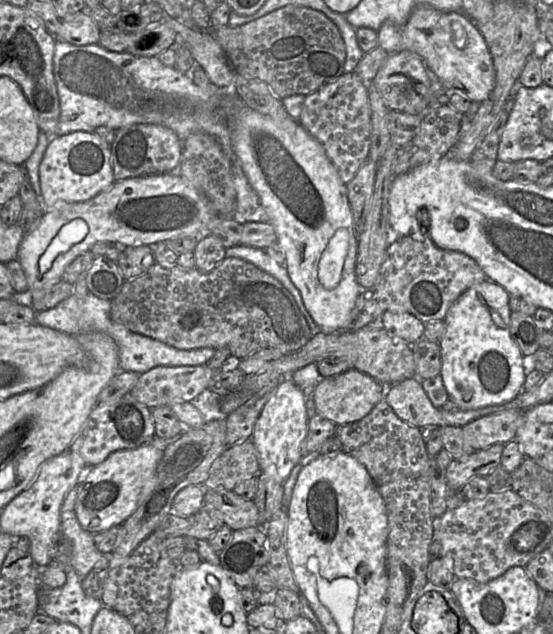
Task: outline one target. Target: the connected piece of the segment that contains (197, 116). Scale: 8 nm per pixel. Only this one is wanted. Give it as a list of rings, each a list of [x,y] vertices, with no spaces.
[[[56,41],[55,43],[55,47],[54,47],[54,57],[53,57],[53,74],[54,74],[54,78],[55,78],[55,82],[56,82],[56,87],[57,87],[57,93],[58,93],[58,96],[59,96],[59,105],[60,105],[60,118],[59,118],[59,123],[58,123],[58,126],[57,126],[57,129],[56,129],[56,136],[47,136],[45,134],[45,132],[43,132],[42,130],[39,131],[39,135],[38,135],[38,142],[37,142],[37,145],[33,151],[33,153],[31,154],[31,156],[25,161],[25,163],[23,164],[24,167],[26,168],[27,170],[27,173],[28,173],[28,176],[29,176],[29,179],[30,179],[30,183],[35,191],[35,194],[36,196],[38,197],[38,201],[40,203],[42,203],[42,196],[41,196],[41,188],[40,188],[40,178],[39,178],[39,167],[40,167],[40,163],[42,161],[42,158],[44,156],[44,153],[46,151],[46,148],[51,140],[52,137],[57,137],[57,136],[62,136],[62,135],[66,135],[68,133],[71,133],[71,132],[74,132],[74,131],[86,131],[86,132],[93,132],[96,128],[100,127],[100,126],[106,126],[106,127],[110,127],[114,130],[119,130],[121,128],[124,128],[124,127],[127,127],[127,126],[131,126],[131,125],[134,125],[134,124],[141,124],[141,123],[147,123],[147,124],[156,124],[156,125],[162,125],[164,127],[167,127],[171,130],[173,130],[177,136],[179,137],[179,139],[184,142],[191,134],[194,134],[194,133],[198,133],[198,132],[205,132],[205,133],[208,133],[210,135],[212,135],[217,141],[218,143],[221,145],[223,151],[227,154],[227,156],[229,157],[230,161],[231,161],[231,164],[232,164],[232,171],[233,171],[233,175],[234,175],[234,183],[235,183],[235,188],[236,188],[236,192],[237,192],[237,213],[236,213],[236,217],[235,217],[235,220],[240,222],[240,223],[246,223],[246,222],[261,222],[261,223],[268,223],[269,222],[269,216],[268,214],[266,213],[264,207],[262,206],[260,200],[259,200],[259,197],[258,195],[256,194],[256,192],[253,190],[253,188],[251,187],[244,171],[243,171],[243,168],[242,168],[242,165],[241,165],[241,162],[240,160],[238,159],[238,157],[236,156],[234,150],[233,150],[233,146],[232,146],[232,142],[231,142],[231,133],[230,133],[230,130],[227,126],[227,123],[226,123],[226,118],[224,116],[224,113],[223,111],[221,110],[220,106],[219,106],[219,98],[218,97],[211,97],[208,93],[206,93],[203,89],[201,89],[199,86],[197,86],[192,78],[191,78],[191,75],[190,74],[185,74],[185,73],[181,73],[179,72],[176,68],[174,67],[168,67],[168,66],[165,66],[164,64],[162,64],[160,62],[160,60],[157,58],[157,57],[138,57],[138,56],[135,56],[135,55],[132,55],[130,53],[127,53],[127,52],[112,52],[112,51],[108,51],[106,49],[104,49],[103,47],[101,47],[99,44],[91,44],[91,45],[84,45],[84,46],[76,46],[76,45],[72,45],[70,43],[67,43],[67,42],[63,42],[63,41]]]

